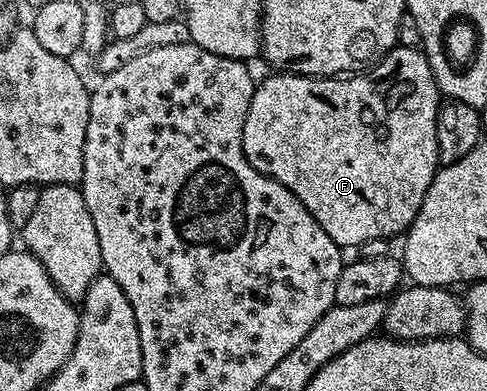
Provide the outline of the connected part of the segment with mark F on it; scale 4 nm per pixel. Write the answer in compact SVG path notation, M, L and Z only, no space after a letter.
M397 47L394 48L391 57L392 60L401 61L402 81L376 81L373 77L365 77L369 75L304 77L298 73L277 71L272 74L274 77L265 77L262 81L260 78L256 82L251 107L247 107L247 119L243 123L243 151L245 158L251 163L251 167L255 167L263 175L275 179L283 187L287 187L287 191L291 191L291 195L295 195L295 199L299 199L299 203L303 203L303 207L307 207L307 211L311 211L311 215L319 223L319 227L323 227L323 231L327 231L327 235L331 235L333 242L342 247L348 247L348 245L359 247L363 243L367 243L367 239L379 239L380 237L393 239L396 238L396 233L404 234L415 219L423 199L428 195L439 168L435 123L437 122L437 109L443 103L443 98L437 89L435 75L431 71L431 63L425 58L424 52L420 48Z

